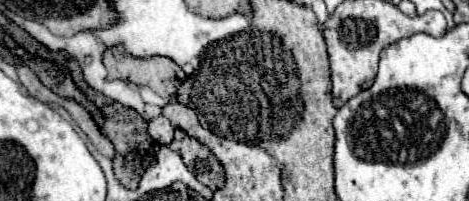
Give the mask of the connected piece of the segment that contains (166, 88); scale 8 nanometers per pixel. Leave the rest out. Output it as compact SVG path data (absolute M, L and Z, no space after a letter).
M109 47L103 55L103 63L111 79L125 79L133 85L147 85L161 97L175 97L177 87L187 79L177 63L165 57L135 59L123 51L123 47Z

